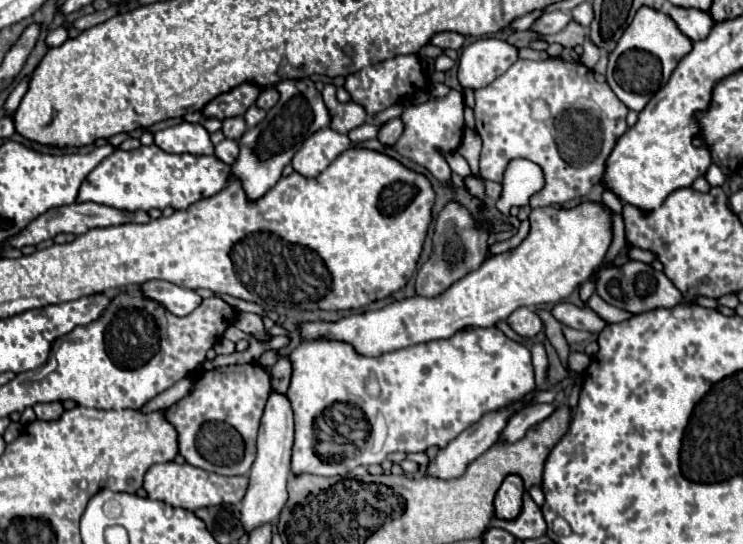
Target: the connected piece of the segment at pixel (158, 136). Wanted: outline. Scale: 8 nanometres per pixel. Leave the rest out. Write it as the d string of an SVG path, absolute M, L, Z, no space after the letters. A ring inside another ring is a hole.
M179 123L155 133L155 145L167 153L213 155L209 133L199 123Z

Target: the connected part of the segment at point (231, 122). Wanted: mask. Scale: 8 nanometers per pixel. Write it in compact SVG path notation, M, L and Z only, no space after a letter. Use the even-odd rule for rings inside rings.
M231 117L231 119L225 119L223 121L223 133L227 139L241 139L241 135L245 133L247 125L245 125L245 119L243 117Z

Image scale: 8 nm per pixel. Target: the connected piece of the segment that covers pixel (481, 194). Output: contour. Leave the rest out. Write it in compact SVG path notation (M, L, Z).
M467 177L465 179L465 185L467 185L467 189L469 189L469 193L473 195L473 197L479 197L479 199L485 199L487 195L485 195L485 191L483 191L483 181L481 179L477 179L477 177Z

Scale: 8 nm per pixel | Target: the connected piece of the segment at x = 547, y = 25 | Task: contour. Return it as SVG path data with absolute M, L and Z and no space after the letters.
M551 11L551 13L543 13L543 15L529 27L529 31L537 33L537 35L551 35L551 33L559 33L561 29L565 29L569 21L571 21L571 15L569 15L569 13Z

